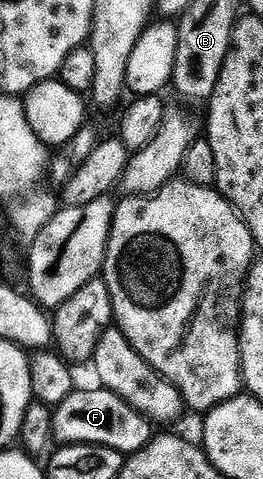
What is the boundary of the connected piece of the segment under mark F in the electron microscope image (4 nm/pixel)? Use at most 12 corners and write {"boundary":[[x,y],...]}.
{"boundary":[[105,389],[53,408],[53,442],[133,453],[151,420]]}

